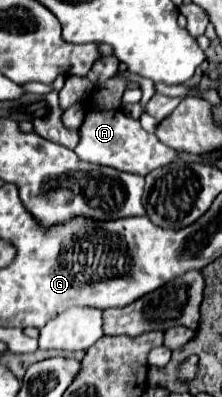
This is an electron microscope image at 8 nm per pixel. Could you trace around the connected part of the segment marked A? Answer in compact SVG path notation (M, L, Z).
M120 109L112 111L88 111L82 127L80 127L80 147L74 149L74 153L88 163L112 167L118 171L128 171L146 177L156 167L164 167L168 163L178 161L178 153L164 143L158 141L158 137L146 133L140 125L140 121L130 119Z

